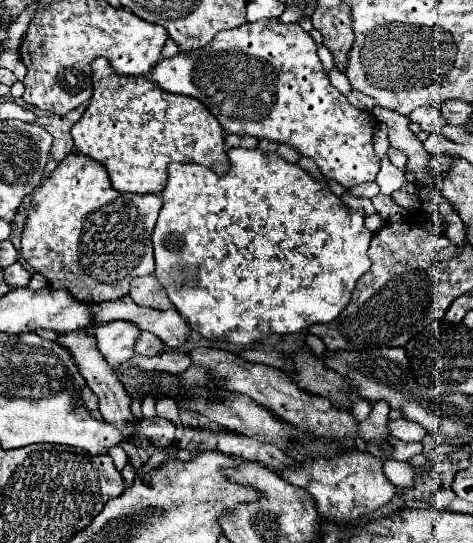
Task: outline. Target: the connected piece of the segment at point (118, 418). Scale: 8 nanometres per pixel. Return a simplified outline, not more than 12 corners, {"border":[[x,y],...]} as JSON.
{"border":[[86,330],[60,334],[106,422],[140,422]]}

